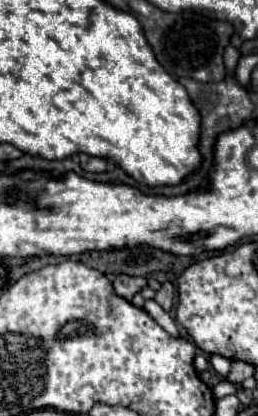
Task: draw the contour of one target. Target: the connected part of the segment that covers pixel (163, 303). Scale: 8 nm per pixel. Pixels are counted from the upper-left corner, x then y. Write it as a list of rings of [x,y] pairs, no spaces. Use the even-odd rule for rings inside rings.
[[[164,283],[162,289],[160,289],[160,291],[156,293],[156,297],[154,297],[154,301],[156,301],[162,309],[166,309],[166,311],[170,311],[172,299],[174,299],[174,287],[172,287],[172,283]]]

